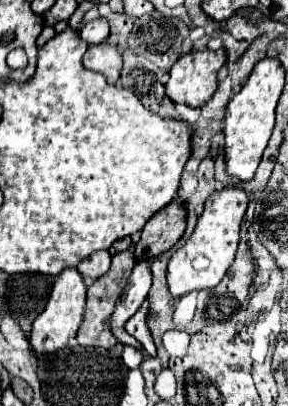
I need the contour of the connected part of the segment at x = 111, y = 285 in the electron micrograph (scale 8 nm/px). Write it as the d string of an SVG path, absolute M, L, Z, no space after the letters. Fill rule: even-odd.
M132 251L116 253L116 255L112 257L112 267L110 267L110 271L108 271L106 275L102 275L100 279L96 279L92 287L88 287L86 313L84 313L84 321L82 321L82 325L80 325L80 329L78 329L78 335L76 335L78 345L112 349L112 347L118 343L116 335L112 335L112 329L108 327L108 319L112 317L116 299L120 297L120 291L124 291L124 281L126 281L128 275L132 273L132 267L134 267L134 253L132 253Z

